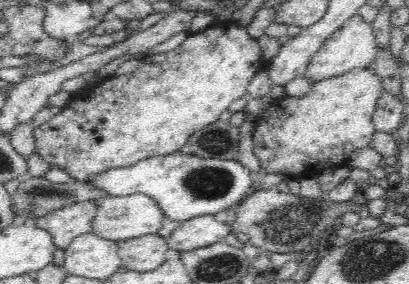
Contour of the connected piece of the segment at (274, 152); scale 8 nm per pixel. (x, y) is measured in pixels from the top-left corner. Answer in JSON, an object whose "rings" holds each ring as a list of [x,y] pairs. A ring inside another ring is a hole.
{"rings":[[[356,68],[312,84],[306,95],[274,100],[256,117],[253,132],[254,154],[261,168],[299,180],[345,165],[354,151],[372,142],[376,133],[372,117],[382,89],[382,80],[370,68]]]}

